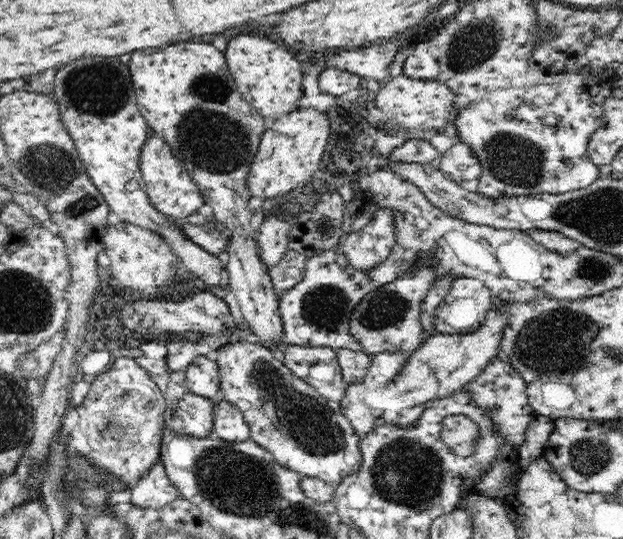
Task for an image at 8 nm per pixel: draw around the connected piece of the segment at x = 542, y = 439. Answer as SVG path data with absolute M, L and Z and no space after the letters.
M537 415L531 420L529 427L526 429L526 440L520 449L519 466L521 466L521 471L531 463L531 460L543 454L555 427L556 420L545 415Z

